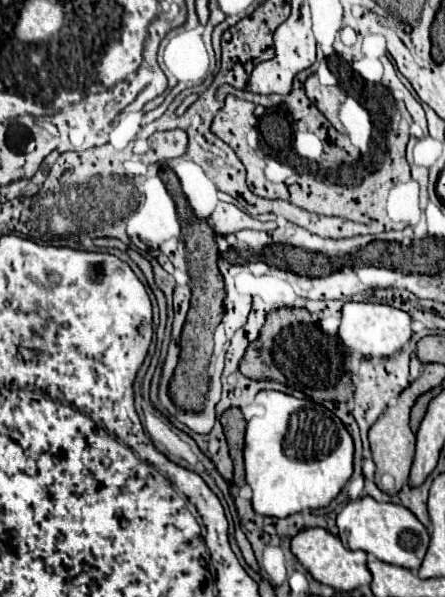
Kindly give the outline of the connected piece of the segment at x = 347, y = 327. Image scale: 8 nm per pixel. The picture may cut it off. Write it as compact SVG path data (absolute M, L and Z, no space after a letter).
M345 303L339 337L349 351L357 351L367 357L389 357L411 339L411 317L405 311L389 305Z

